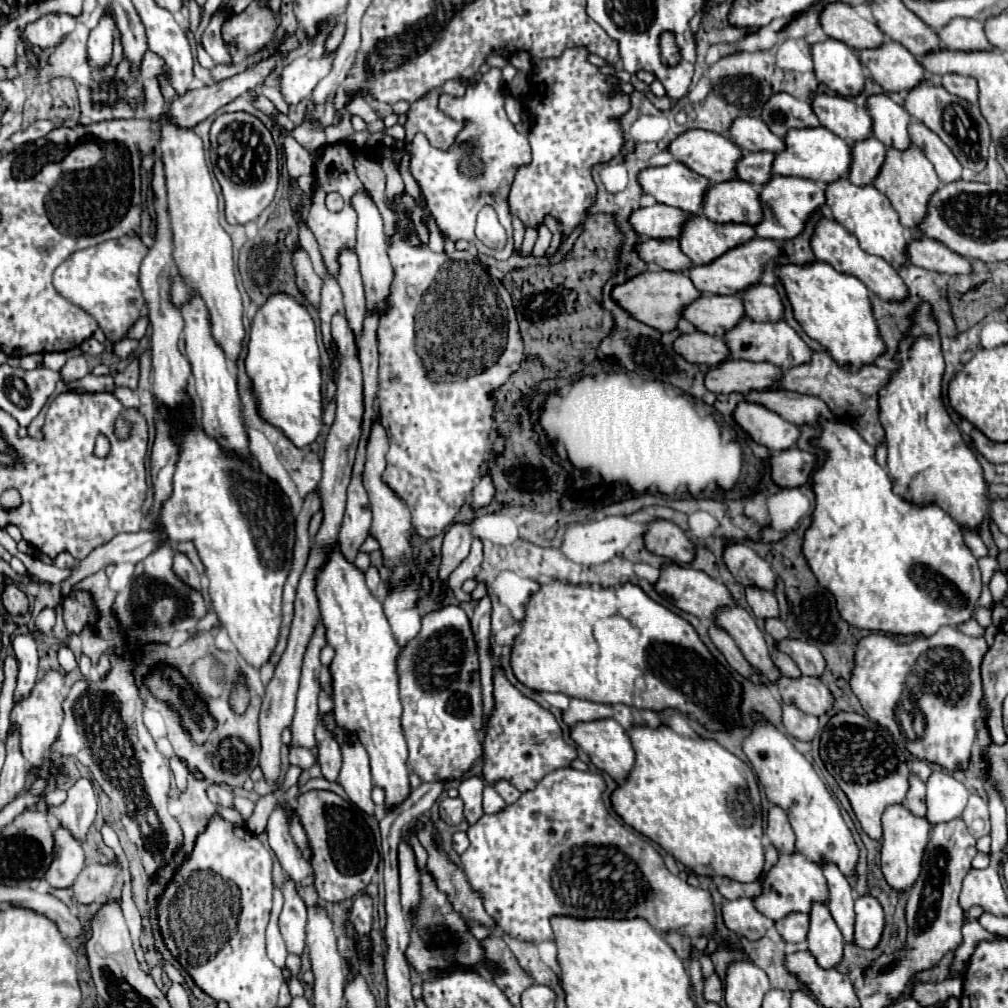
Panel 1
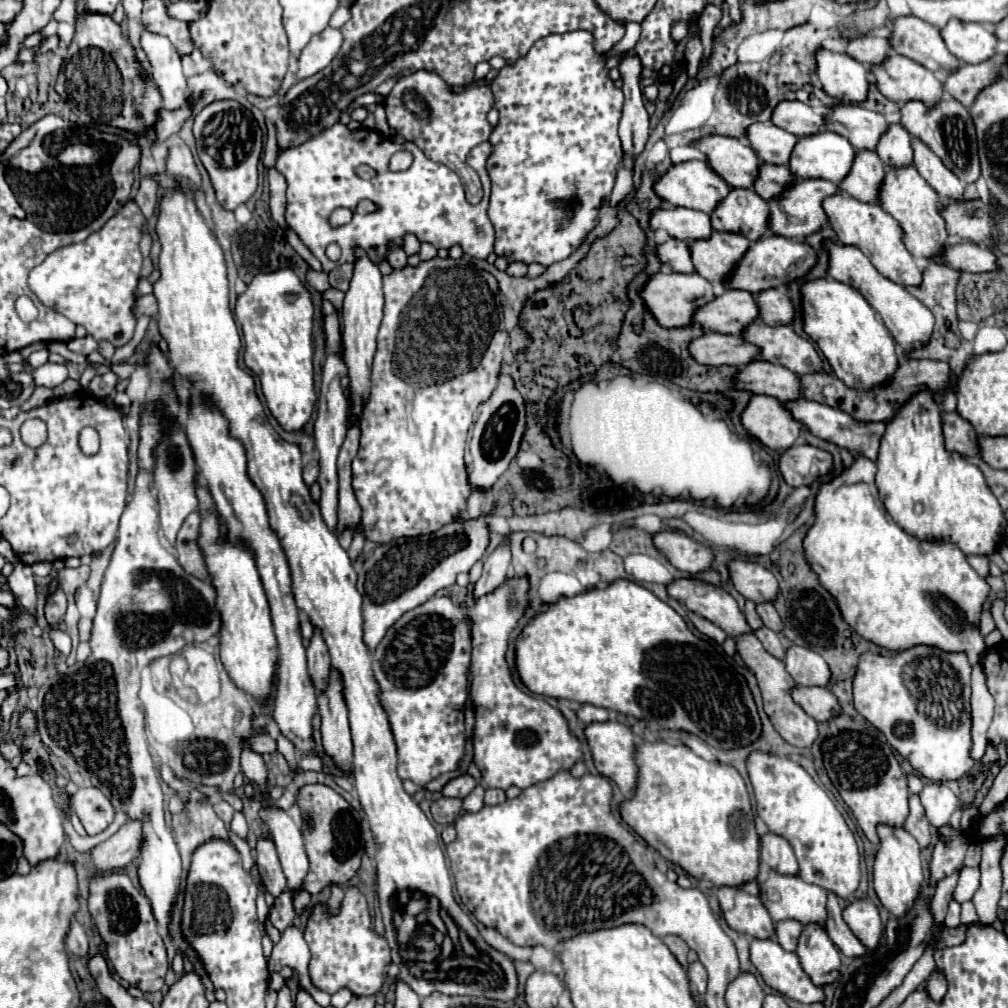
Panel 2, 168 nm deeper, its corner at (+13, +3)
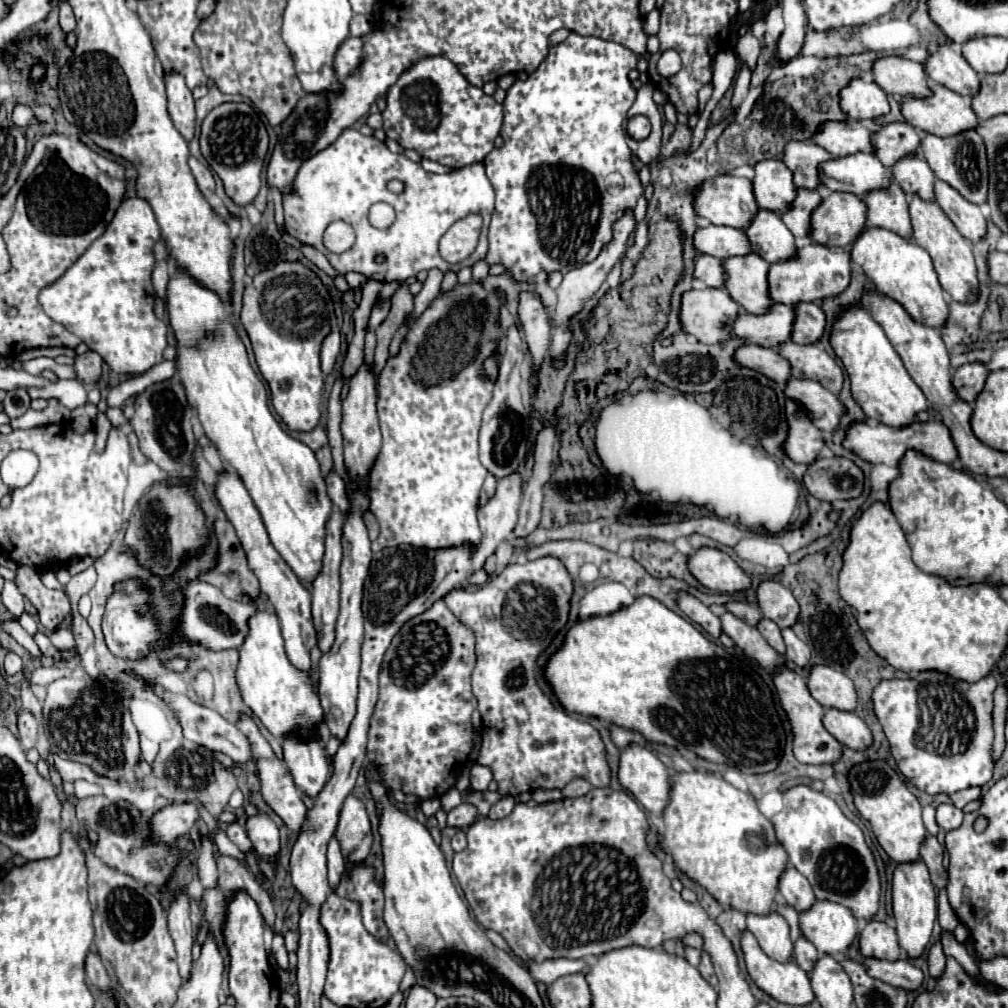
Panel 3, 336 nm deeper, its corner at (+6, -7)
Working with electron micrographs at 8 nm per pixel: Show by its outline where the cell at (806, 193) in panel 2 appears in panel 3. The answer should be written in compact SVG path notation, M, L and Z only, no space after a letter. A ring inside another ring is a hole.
M831 193L811 217L811 239L825 247L853 245L863 229L867 229L867 205L853 193Z

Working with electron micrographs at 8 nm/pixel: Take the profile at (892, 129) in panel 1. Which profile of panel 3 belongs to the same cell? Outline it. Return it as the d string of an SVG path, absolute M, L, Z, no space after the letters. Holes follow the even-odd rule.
M907 155L897 161L893 165L893 177L909 197L919 195L925 201L935 201L935 173L929 169L923 155Z

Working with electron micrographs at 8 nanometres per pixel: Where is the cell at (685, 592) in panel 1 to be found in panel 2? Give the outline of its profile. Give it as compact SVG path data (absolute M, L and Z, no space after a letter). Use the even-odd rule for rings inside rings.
M674 579L666 585L668 595L684 605L688 611L712 621L728 635L740 635L752 631L738 609L738 603L722 587L706 583L702 579Z

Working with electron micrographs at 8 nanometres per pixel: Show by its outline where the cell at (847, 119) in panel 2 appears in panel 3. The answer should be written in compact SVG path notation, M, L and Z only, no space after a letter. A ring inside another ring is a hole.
M891 123L883 125L873 135L873 145L881 163L891 167L895 161L907 157L907 153L917 153L921 145L921 133L909 123Z

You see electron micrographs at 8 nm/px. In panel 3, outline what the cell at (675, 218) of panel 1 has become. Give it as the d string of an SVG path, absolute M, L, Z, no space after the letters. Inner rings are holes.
M709 225L701 227L695 233L695 249L705 255L713 255L719 259L729 259L735 255L751 253L751 241L747 241L745 231L733 227Z

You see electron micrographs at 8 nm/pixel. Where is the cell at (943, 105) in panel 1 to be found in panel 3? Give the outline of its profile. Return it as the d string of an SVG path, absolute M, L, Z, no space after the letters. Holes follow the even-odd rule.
M965 131L947 139L925 135L921 141L921 151L925 155L925 161L937 175L937 179L951 185L955 191L959 191L967 201L981 205L987 201L987 155L983 139L977 135L977 131Z

